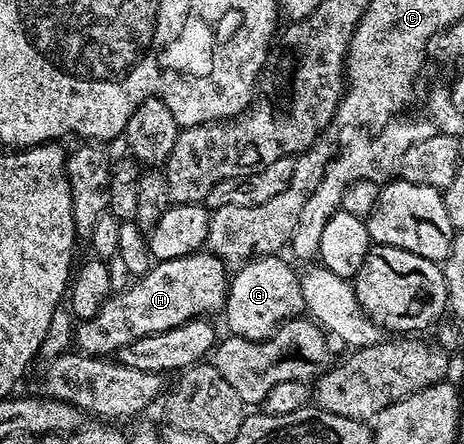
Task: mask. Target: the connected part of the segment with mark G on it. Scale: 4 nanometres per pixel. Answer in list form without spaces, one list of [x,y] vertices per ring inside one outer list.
[[[279,254],[257,255],[247,260],[240,272],[230,279],[228,298],[222,315],[228,318],[228,331],[244,339],[266,339],[287,319],[295,319],[305,310],[300,277]]]

